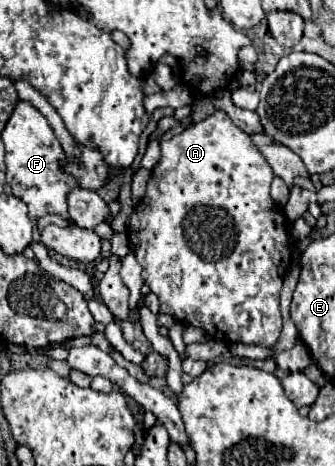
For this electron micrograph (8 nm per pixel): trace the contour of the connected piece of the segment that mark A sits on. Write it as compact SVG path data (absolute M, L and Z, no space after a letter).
M215 111L201 123L185 129L183 133L167 139L161 143L161 157L151 171L151 179L147 181L147 193L143 201L135 207L131 221L129 221L129 243L133 253L143 267L143 281L149 289L159 297L161 313L175 317L181 325L201 327L209 337L229 341L229 343L245 343L245 345L263 345L273 349L281 337L281 311L279 311L279 293L283 287L283 273L291 263L291 227L285 211L277 207L269 195L269 187L273 181L273 169L265 161L265 157L257 151L251 137L241 131L233 121L227 117L225 111Z

